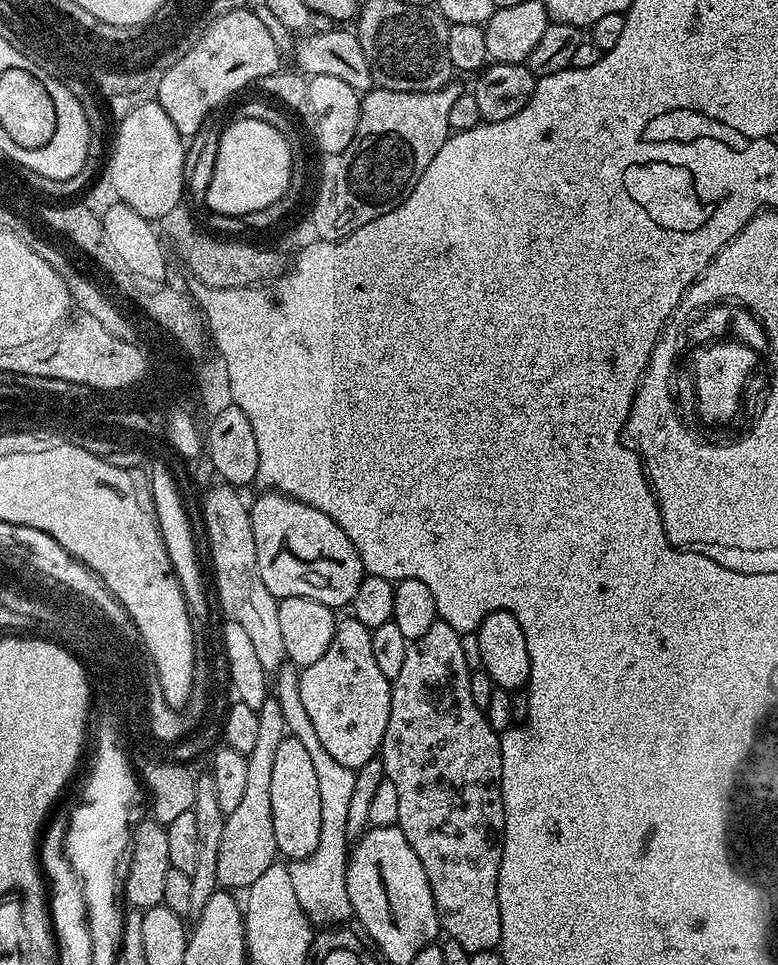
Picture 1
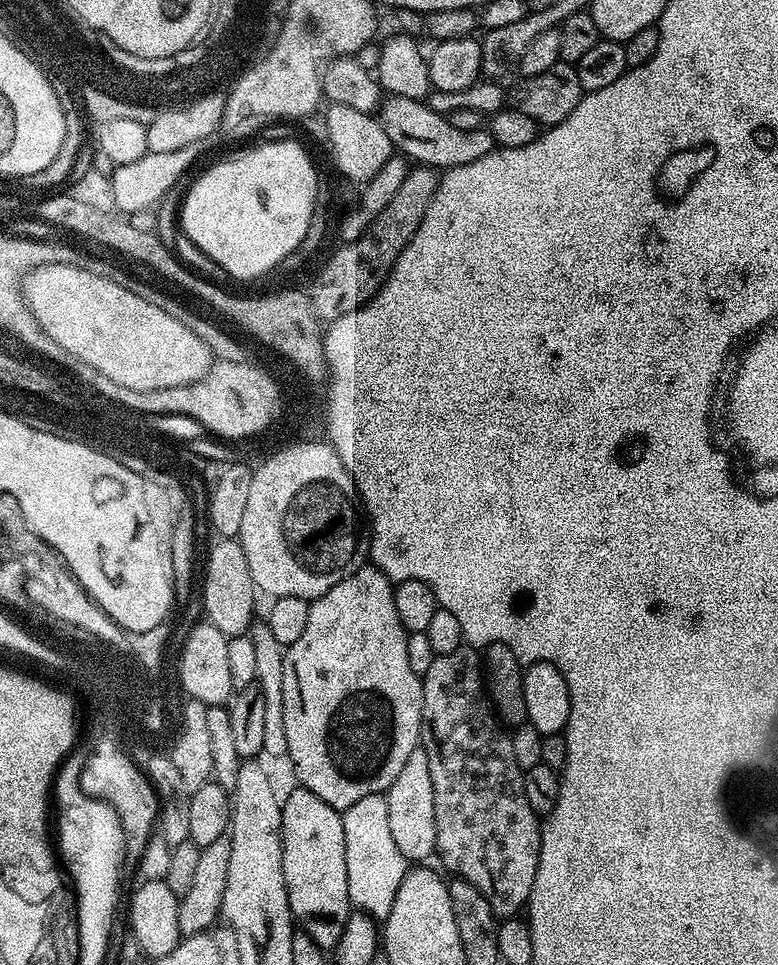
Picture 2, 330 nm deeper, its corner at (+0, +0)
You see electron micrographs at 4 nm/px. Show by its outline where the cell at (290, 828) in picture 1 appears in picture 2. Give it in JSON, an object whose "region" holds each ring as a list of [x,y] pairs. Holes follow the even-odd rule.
{"region":[[[296,786],[287,797],[283,797],[280,805],[282,814],[282,874],[288,895],[288,905],[293,917],[304,923],[302,932],[308,935],[319,948],[335,949],[342,938],[344,924],[350,915],[348,899],[348,875],[346,874],[346,834],[344,833],[344,817],[337,809],[332,808],[318,794]]]}

